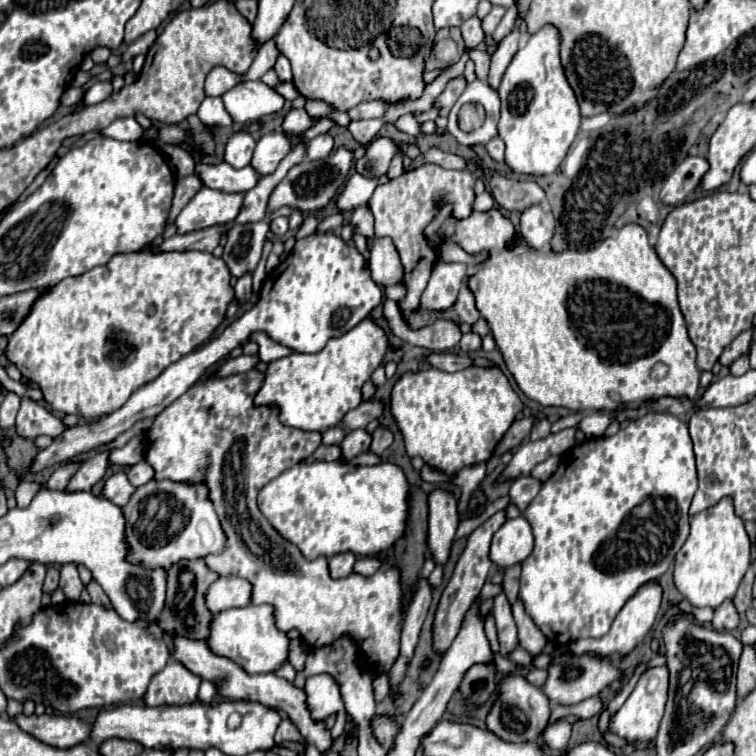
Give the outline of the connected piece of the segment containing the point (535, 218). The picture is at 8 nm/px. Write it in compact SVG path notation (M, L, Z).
M533 204L527 210L523 210L519 226L519 232L525 238L525 242L531 248L539 250L549 244L555 230L555 218L541 204Z

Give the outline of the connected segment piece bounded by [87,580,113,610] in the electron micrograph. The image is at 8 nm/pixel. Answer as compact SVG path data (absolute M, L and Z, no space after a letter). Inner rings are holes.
M93 580L89 586L87 586L87 592L91 594L91 600L93 600L93 604L101 604L101 606L105 606L105 608L113 608L113 604L111 604L111 600L109 600L109 596L103 592L103 588Z

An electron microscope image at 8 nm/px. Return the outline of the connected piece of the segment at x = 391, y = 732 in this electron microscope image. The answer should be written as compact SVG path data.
M375 716L373 718L373 732L381 746L385 746L385 748L393 746L393 738L395 738L397 730L399 730L397 716Z

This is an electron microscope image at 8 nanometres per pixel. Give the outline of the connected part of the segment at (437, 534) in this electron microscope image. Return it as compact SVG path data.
M435 488L427 496L429 502L429 548L435 556L437 564L445 564L449 558L451 542L457 532L459 514L457 500L453 492L445 488Z

